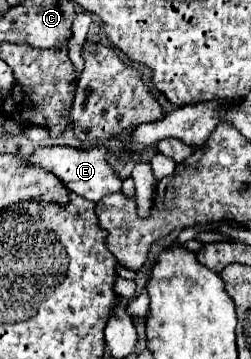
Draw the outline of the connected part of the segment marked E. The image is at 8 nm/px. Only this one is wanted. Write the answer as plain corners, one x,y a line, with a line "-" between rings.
41,146
29,158
25,158
25,162
37,164
39,168
53,172
75,194
87,200
99,202
103,196
121,190
121,178
115,174
113,166
107,162
107,154
109,154
109,146
93,146
89,150
79,150
73,146

